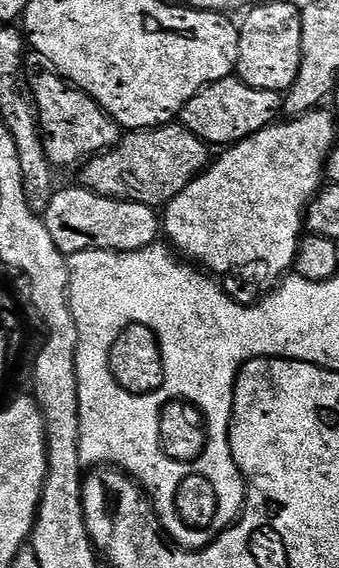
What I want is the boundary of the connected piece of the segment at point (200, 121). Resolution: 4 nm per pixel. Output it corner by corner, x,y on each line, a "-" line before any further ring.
233,75
213,85
205,85
194,99
190,99
190,103
186,103
178,121
210,147
231,147
273,124
281,116
283,108
284,97
281,94
250,87

